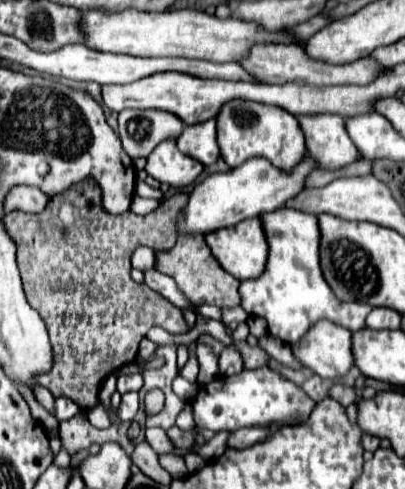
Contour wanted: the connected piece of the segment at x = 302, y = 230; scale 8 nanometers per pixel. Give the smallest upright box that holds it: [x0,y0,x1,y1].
[240,207,372,345]

